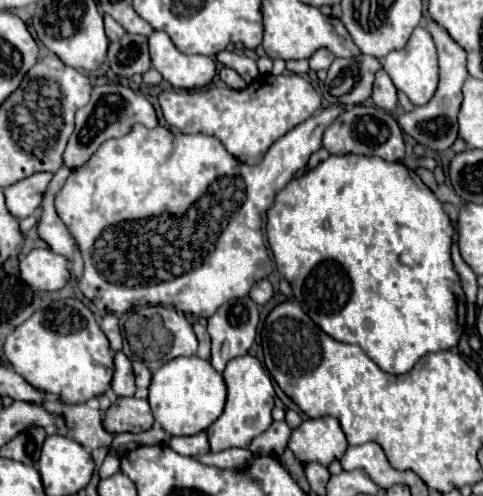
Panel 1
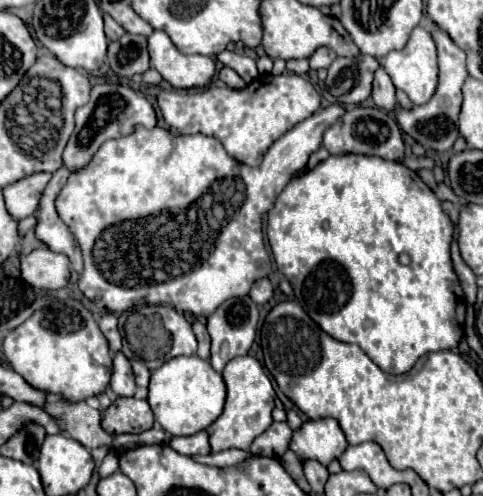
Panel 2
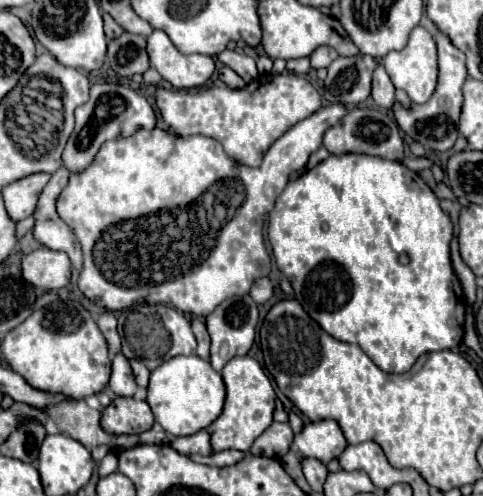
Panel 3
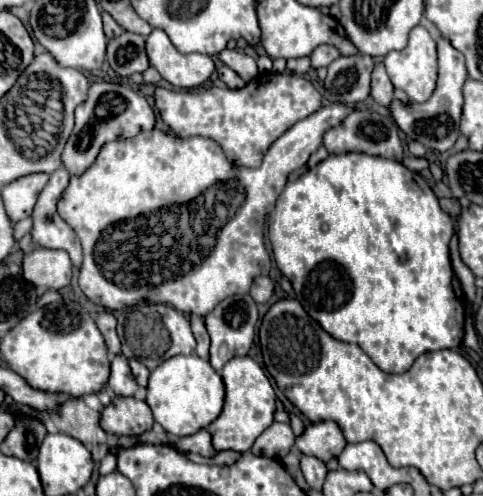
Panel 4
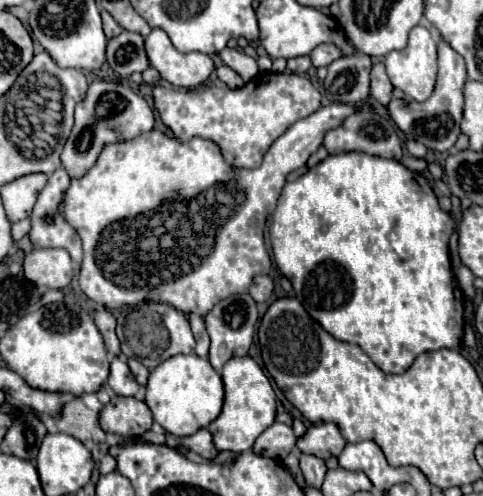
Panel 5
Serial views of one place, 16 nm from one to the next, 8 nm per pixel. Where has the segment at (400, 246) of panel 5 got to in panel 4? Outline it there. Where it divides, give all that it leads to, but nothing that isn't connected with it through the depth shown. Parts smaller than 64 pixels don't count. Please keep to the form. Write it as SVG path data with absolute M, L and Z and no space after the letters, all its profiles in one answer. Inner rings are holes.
M346 152L346 154L330 154L324 162L316 164L310 168L306 174L302 174L298 180L288 182L276 202L274 212L270 214L270 244L274 252L276 266L280 272L292 282L292 288L296 292L296 298L304 306L304 310L336 340L358 344L368 352L370 360L384 372L388 374L400 374L406 372L414 360L432 350L442 350L442 348L458 348L464 338L464 292L458 284L458 278L452 272L450 264L450 250L448 242L454 232L454 222L452 218L440 208L438 198L434 196L432 188L428 182L418 174L408 170L404 164L396 160L386 160L380 156L370 156L370 154L360 154L360 152Z

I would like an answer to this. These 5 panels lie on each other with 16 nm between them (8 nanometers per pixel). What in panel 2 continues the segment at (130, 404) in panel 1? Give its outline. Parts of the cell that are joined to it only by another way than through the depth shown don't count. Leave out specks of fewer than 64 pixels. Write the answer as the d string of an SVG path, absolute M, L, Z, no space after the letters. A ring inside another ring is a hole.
M116 398L102 418L102 428L108 434L138 434L150 430L152 424L154 418L148 402L136 398Z

